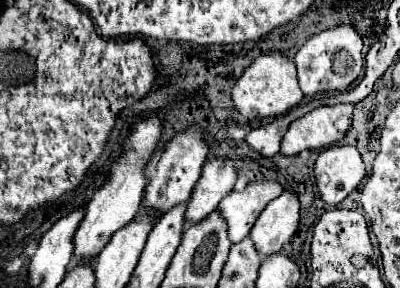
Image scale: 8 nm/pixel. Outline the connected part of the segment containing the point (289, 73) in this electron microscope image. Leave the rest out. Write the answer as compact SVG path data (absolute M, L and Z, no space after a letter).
M269 51L259 55L239 77L239 81L233 87L233 103L239 109L241 115L247 119L263 119L263 117L275 117L291 107L299 105L303 101L303 91L297 83L295 63L289 61L281 51Z

